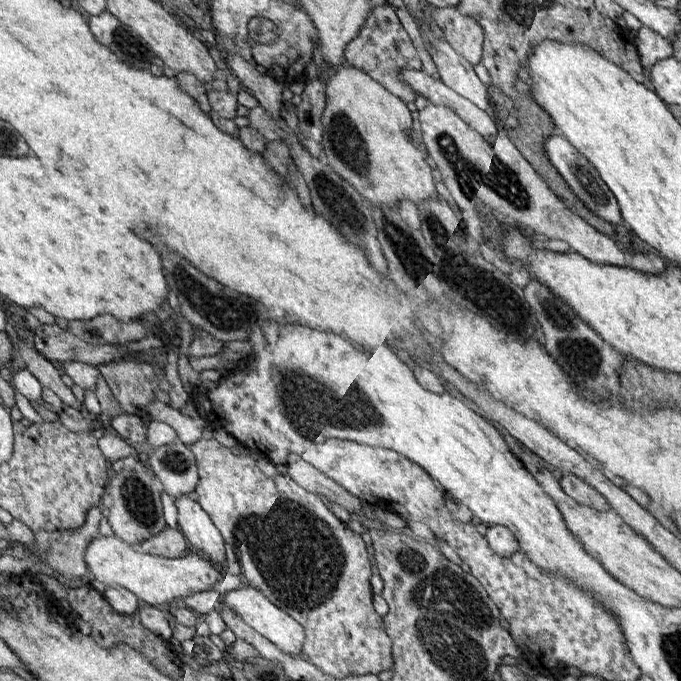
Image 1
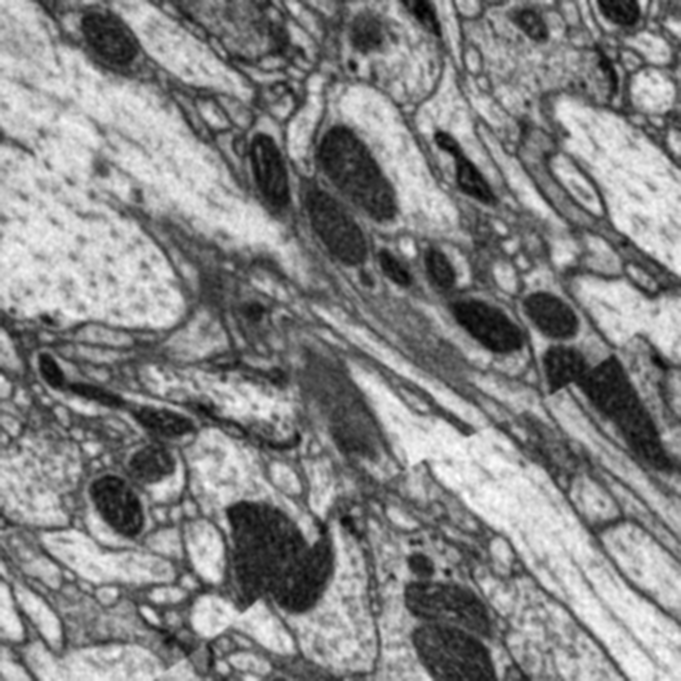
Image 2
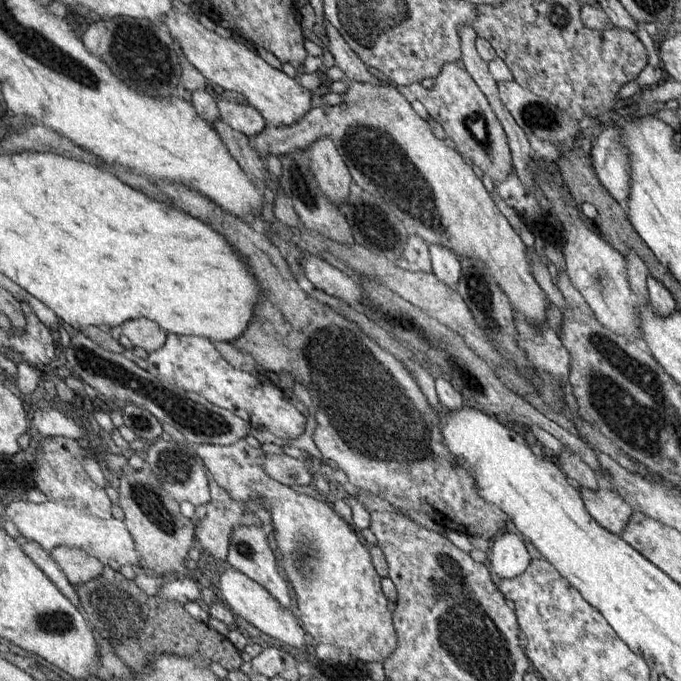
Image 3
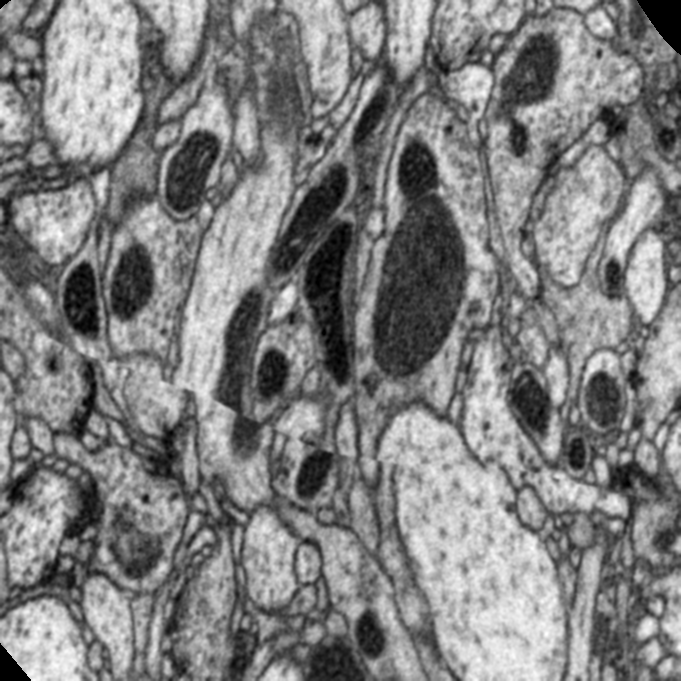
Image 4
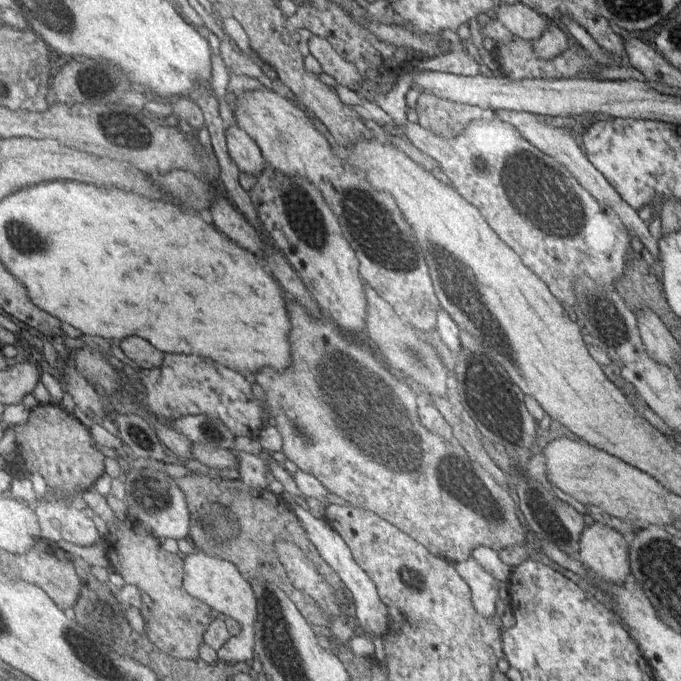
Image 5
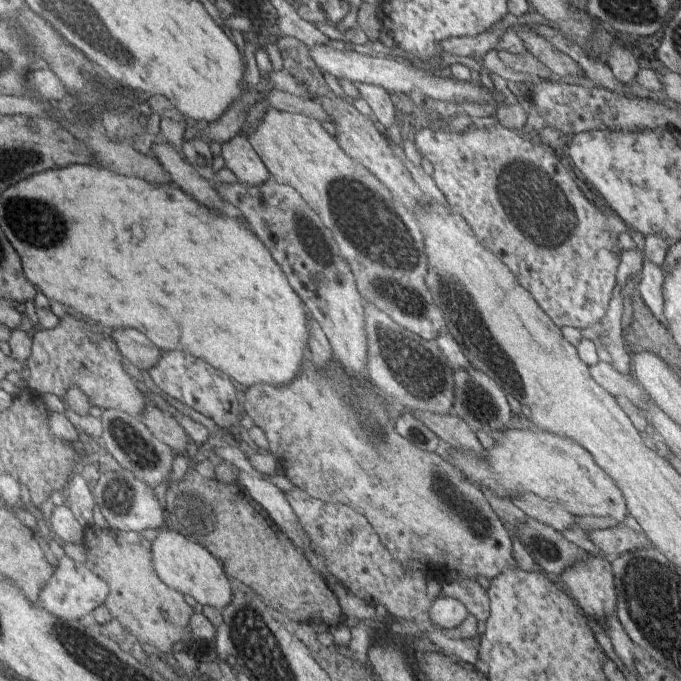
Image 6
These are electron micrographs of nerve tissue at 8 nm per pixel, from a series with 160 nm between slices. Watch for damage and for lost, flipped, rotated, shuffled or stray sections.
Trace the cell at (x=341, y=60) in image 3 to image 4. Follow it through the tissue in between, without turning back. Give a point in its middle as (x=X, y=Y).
(x=189, y=477)

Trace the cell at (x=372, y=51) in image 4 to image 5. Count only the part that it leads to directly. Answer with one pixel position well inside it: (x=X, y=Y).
(x=604, y=553)

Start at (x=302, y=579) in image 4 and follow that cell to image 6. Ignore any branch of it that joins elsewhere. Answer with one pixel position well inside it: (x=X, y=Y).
(x=241, y=157)

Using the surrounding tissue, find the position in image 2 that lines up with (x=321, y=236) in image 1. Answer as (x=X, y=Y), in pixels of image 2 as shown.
(x=307, y=233)

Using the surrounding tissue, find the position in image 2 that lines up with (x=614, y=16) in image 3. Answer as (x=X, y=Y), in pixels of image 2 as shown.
(x=584, y=42)

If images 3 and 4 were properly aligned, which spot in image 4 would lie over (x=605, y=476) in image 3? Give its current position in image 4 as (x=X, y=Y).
(x=332, y=67)

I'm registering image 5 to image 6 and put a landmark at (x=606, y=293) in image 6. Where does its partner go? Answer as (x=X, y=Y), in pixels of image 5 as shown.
(x=616, y=284)

